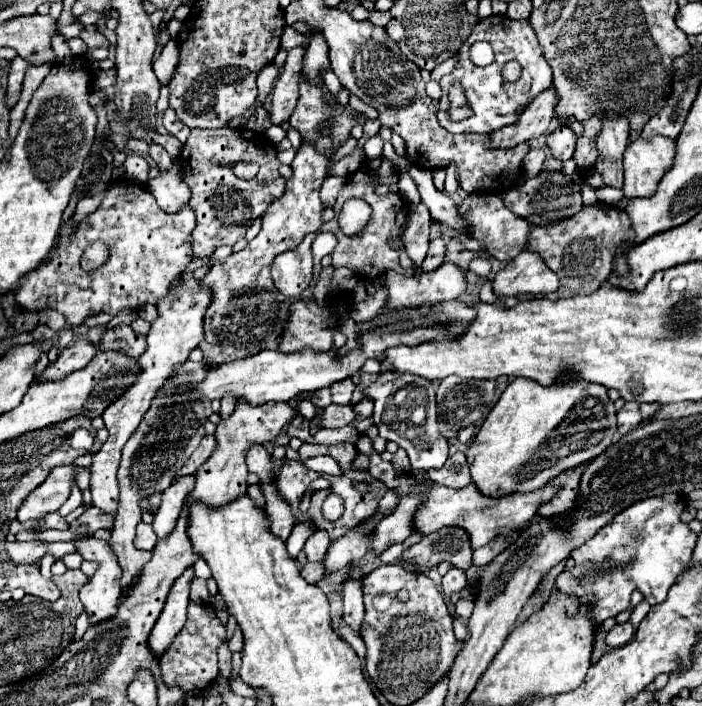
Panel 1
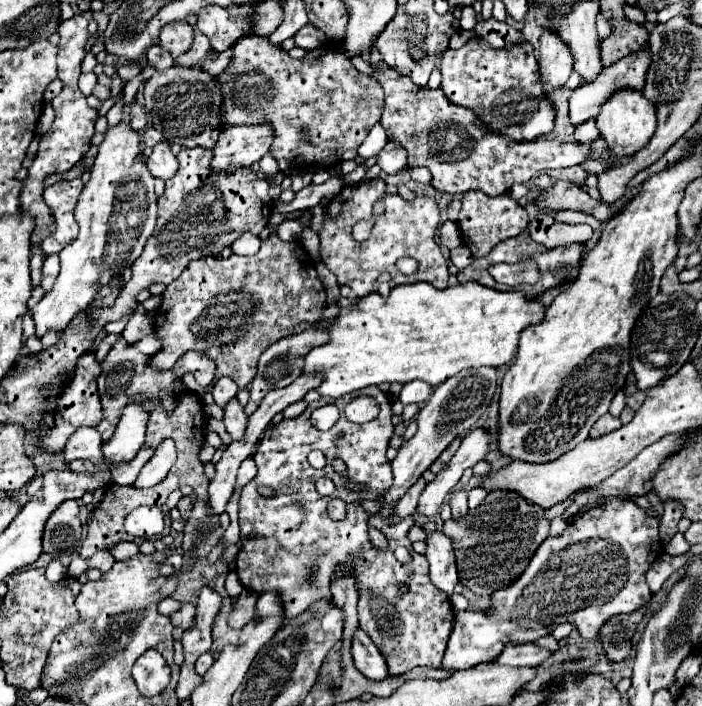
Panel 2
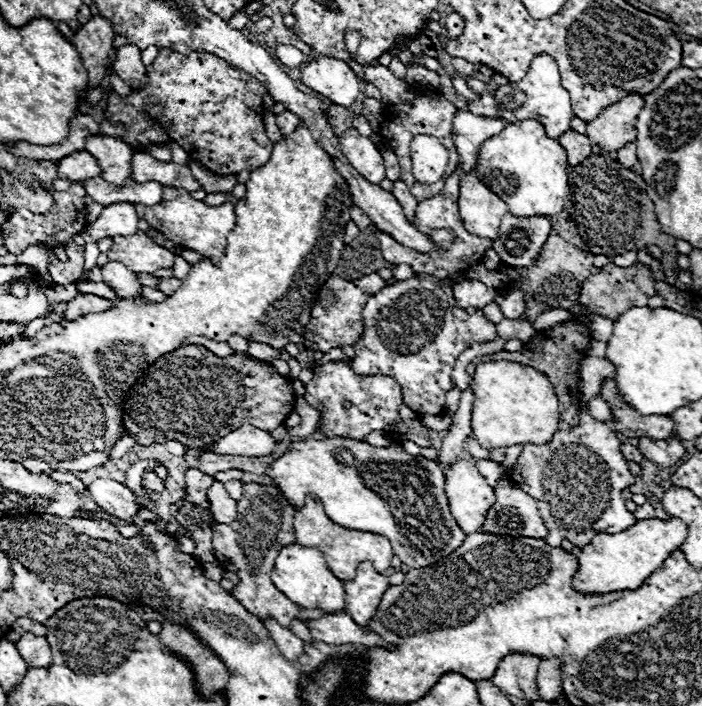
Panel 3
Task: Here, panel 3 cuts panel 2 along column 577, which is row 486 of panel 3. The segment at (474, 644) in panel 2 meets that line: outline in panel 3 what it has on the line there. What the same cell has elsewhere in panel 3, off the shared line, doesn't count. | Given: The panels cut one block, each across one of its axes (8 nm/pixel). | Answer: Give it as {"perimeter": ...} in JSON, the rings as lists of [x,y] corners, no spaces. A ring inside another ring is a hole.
{"perimeter":[[[586,356],[580,366],[582,374],[582,412],[580,426],[560,430],[546,444],[524,444],[522,454],[512,468],[510,480],[526,494],[534,496],[540,514],[550,530],[546,542],[560,546],[562,538],[568,538],[578,548],[590,544],[598,532],[620,532],[634,526],[636,516],[626,510],[622,490],[634,484],[634,476],[628,470],[628,462],[620,452],[620,440],[614,430],[604,422],[598,422],[588,412],[592,396],[600,394],[602,382],[614,378],[616,366],[606,358]],[[580,448],[586,450],[580,450]],[[550,496],[550,498],[548,498]]]}

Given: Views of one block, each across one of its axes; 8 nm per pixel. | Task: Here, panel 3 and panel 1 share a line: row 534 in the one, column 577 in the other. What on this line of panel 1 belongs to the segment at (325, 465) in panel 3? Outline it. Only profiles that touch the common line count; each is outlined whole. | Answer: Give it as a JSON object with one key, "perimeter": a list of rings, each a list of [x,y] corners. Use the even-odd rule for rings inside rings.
{"perimeter":[[[516,378],[508,384],[504,394],[500,396],[496,406],[484,420],[480,432],[476,434],[476,438],[468,448],[466,458],[476,488],[482,490],[482,494],[488,494],[490,498],[502,498],[506,494],[514,494],[514,492],[526,494],[546,486],[558,474],[596,458],[616,438],[618,438],[616,408],[614,402],[608,398],[606,388],[570,380],[570,378],[564,378],[564,382],[558,386],[546,388],[534,380]],[[580,412],[584,412],[582,420],[578,418]]]}

